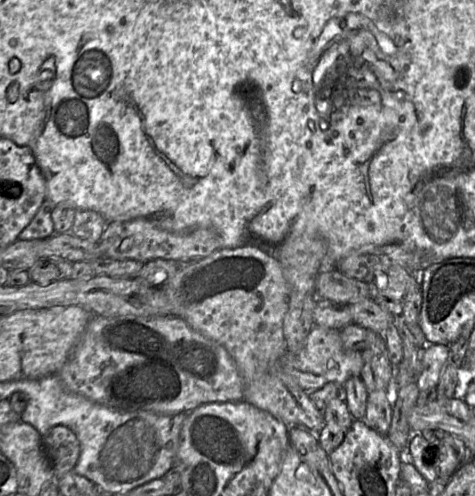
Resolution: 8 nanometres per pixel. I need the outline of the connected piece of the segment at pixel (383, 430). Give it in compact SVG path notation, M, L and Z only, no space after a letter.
M389 391L368 392L364 421L381 435L387 435L392 422L393 402Z

